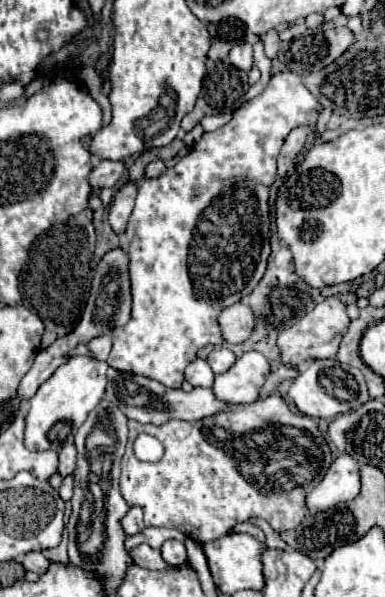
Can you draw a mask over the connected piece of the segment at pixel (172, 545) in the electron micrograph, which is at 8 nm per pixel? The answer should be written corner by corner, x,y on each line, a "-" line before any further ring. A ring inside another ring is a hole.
165,540
161,546
161,556
171,566
183,566
187,562
185,544
179,540

